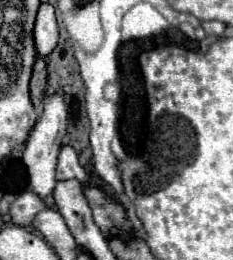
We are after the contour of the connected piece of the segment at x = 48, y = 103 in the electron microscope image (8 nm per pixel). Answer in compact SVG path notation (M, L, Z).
M60 93L46 97L44 99L44 113L36 121L36 125L34 125L30 137L28 137L26 149L22 153L22 161L24 161L24 165L28 169L28 175L30 175L30 187L42 199L46 199L56 185L56 177L54 177L56 159L58 159L58 151L60 151L66 127L68 127L68 107L64 103L64 97Z

